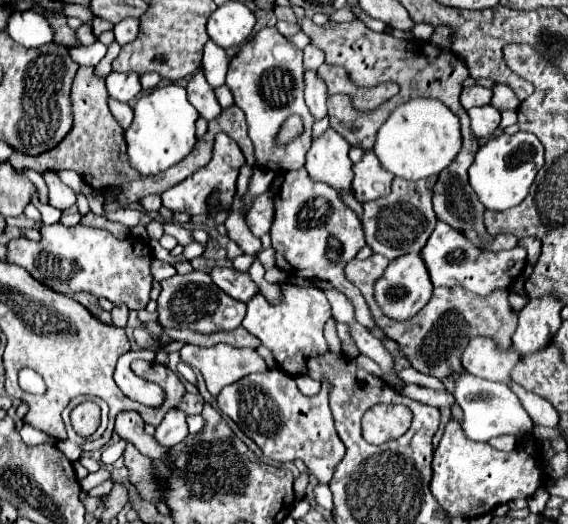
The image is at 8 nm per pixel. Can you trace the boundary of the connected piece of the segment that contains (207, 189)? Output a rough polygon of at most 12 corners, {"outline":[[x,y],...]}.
{"outline":[[226,133],[214,139],[210,163],[164,191],[170,211],[202,215],[220,191],[228,209],[244,165]]}

